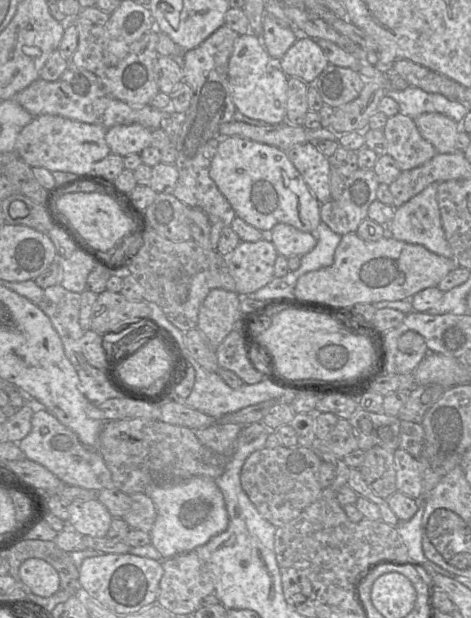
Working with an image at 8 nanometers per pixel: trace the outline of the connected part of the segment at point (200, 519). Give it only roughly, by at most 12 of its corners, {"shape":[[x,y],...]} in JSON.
{"shape":[[193,476],[143,493],[163,558],[228,527],[214,479]]}

